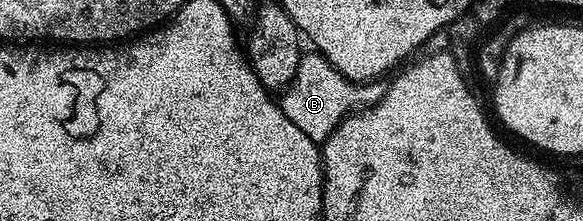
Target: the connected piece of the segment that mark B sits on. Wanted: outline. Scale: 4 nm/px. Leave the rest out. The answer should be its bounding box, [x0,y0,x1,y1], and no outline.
[279,52,382,144]

